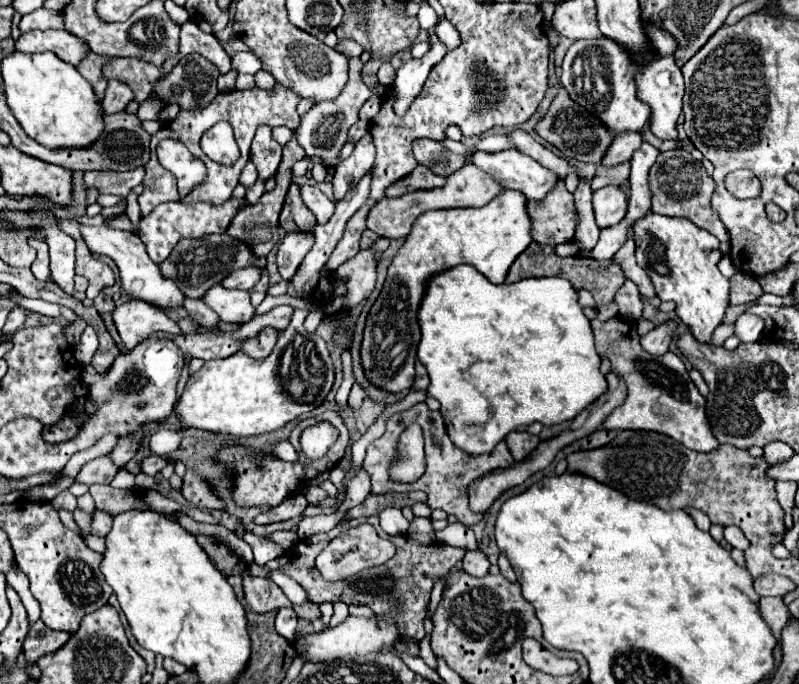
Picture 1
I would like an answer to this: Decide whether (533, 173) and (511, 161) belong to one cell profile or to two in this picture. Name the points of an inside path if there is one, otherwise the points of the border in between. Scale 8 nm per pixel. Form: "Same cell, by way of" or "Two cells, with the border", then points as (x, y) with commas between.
Same cell, by way of (522, 168)

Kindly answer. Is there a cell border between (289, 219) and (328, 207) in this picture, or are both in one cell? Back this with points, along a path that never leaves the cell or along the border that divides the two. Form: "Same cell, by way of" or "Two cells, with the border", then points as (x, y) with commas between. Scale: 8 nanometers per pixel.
Two cells, with the border (299, 185), (301, 199), (303, 200), (303, 203), (306, 204), (306, 206), (309, 208), (309, 211), (312, 211), (312, 214), (317, 218), (317, 225)

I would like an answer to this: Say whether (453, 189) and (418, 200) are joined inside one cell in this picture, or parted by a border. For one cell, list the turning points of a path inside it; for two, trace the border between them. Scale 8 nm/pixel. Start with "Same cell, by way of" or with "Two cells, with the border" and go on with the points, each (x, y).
Same cell, by way of (420, 199)

